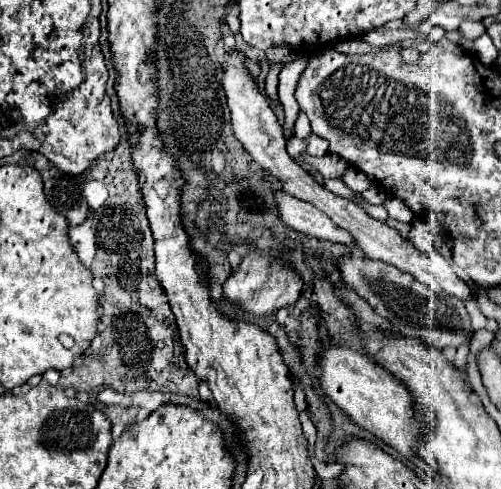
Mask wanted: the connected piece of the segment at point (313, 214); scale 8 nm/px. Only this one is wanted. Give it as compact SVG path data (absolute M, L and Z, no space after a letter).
M281 189L275 191L275 197L277 197L279 217L289 227L293 227L301 233L307 233L311 237L323 239L323 241L333 241L333 243L347 245L353 253L359 251L357 243L349 237L349 233L345 233L345 229L333 225L333 221L325 213L321 213L315 205L309 205L307 201L291 197Z

